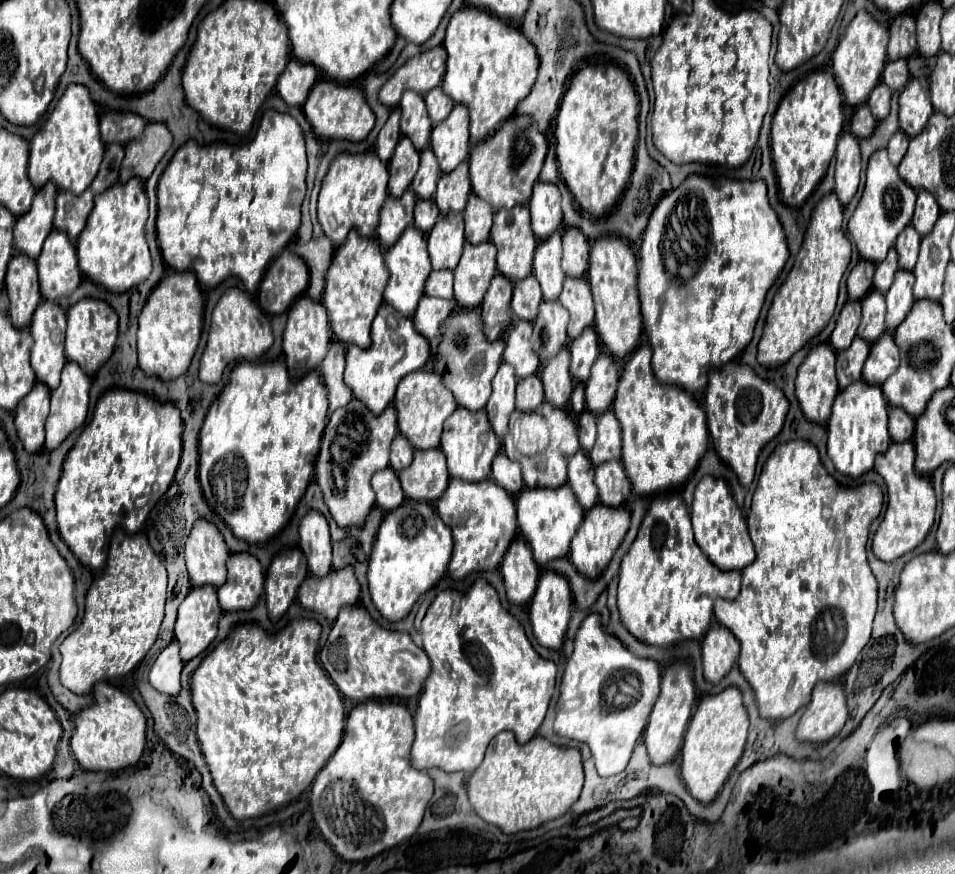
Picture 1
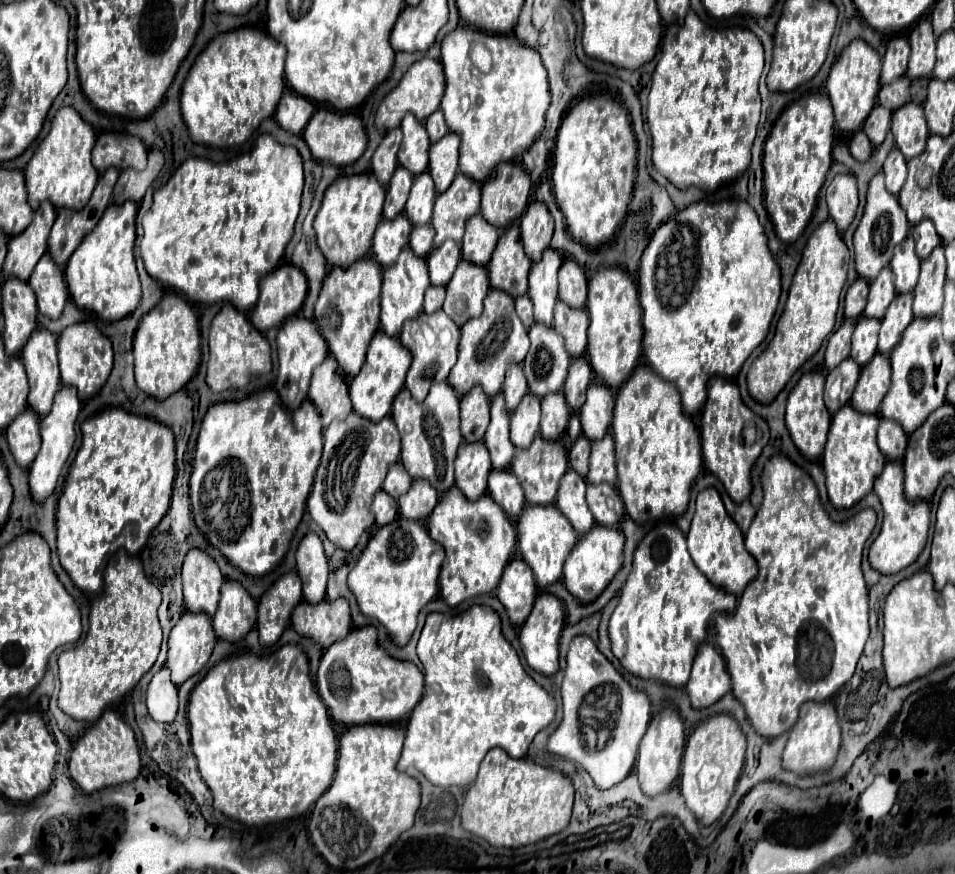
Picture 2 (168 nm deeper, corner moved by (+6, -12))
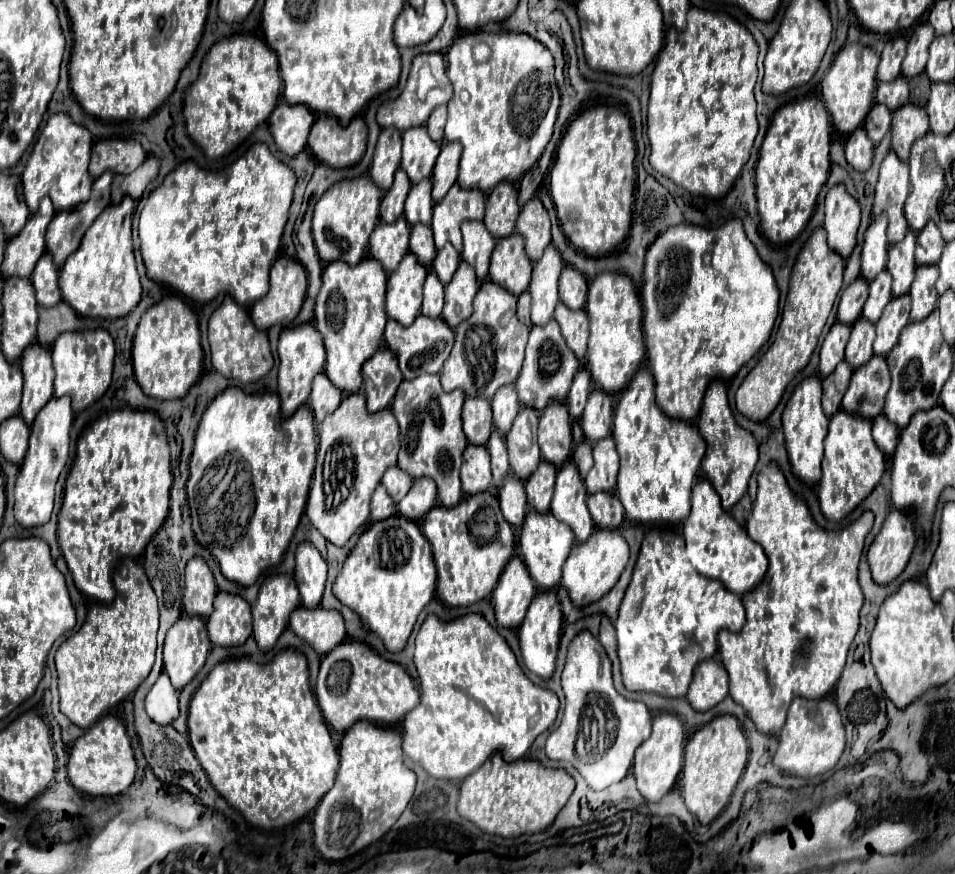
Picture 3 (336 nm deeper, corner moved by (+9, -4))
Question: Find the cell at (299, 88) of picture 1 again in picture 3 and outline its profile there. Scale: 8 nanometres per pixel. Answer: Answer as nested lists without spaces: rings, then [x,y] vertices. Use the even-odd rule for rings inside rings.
[[[281,102],[269,118],[269,130],[283,154],[297,156],[307,148],[307,136],[313,122],[315,116],[305,106],[291,106]]]

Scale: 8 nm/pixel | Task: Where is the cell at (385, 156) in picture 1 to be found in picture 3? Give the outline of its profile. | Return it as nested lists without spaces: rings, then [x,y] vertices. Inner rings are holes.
[[[383,128],[373,156],[371,180],[381,188],[391,188],[391,180],[401,164],[401,132],[397,128]]]

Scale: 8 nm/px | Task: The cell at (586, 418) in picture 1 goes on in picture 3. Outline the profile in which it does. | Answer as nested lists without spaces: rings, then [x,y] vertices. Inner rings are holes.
[[[583,440],[581,444],[575,446],[573,450],[573,462],[579,468],[579,474],[585,478],[587,472],[593,468],[593,454],[591,454],[591,442]]]

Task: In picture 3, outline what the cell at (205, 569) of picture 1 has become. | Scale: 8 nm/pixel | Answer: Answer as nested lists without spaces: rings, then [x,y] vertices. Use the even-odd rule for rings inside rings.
[[[199,556],[189,560],[185,568],[185,590],[183,590],[185,614],[199,618],[211,616],[215,596],[217,596],[217,586],[205,560],[201,560]]]

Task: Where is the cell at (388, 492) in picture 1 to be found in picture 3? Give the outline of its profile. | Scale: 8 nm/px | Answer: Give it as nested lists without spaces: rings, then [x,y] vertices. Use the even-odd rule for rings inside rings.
[[[379,484],[371,496],[371,518],[373,520],[385,520],[389,516],[393,516],[397,512],[395,502],[391,500],[391,496],[387,494],[387,490],[383,488],[383,484]]]

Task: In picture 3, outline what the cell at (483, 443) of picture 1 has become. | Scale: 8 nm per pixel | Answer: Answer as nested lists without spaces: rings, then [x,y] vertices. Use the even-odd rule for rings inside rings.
[[[469,444],[463,454],[461,468],[461,488],[463,494],[471,496],[471,492],[485,492],[491,486],[491,466],[489,452],[485,446]]]

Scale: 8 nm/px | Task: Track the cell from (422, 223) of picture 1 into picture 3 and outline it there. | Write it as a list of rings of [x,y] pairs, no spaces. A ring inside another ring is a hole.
[[[415,224],[415,226],[411,228],[409,250],[411,250],[411,254],[417,256],[419,264],[423,264],[423,266],[431,266],[431,262],[435,260],[437,248],[435,248],[435,244],[433,244],[433,232],[431,232],[429,226]]]

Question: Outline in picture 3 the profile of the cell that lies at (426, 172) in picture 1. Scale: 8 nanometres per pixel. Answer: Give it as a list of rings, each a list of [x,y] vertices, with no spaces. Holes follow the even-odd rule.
[[[423,180],[411,186],[411,192],[405,202],[405,218],[413,224],[431,224],[433,216],[433,198],[431,198],[431,180]]]

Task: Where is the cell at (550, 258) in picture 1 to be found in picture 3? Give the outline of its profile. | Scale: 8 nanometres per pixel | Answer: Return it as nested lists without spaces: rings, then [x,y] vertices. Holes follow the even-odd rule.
[[[551,244],[545,248],[541,260],[533,264],[529,294],[531,294],[531,320],[537,326],[543,326],[553,318],[553,310],[559,304],[557,282],[563,268],[565,262]]]

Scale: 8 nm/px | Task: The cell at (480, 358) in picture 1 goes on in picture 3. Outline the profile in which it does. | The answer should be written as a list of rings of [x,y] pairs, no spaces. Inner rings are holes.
[[[465,398],[463,404],[463,432],[469,444],[485,446],[487,436],[491,436],[491,402],[485,398]]]

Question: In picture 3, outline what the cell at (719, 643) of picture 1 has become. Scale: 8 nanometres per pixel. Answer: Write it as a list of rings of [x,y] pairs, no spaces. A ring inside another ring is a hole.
[[[713,658],[705,664],[699,664],[689,686],[687,700],[697,712],[707,712],[717,706],[729,694],[729,676],[727,670]]]

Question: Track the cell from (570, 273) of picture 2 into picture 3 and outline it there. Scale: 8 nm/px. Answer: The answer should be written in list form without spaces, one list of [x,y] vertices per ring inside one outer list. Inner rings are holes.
[[[565,266],[559,278],[559,296],[567,308],[581,310],[587,298],[587,278],[579,270]]]

